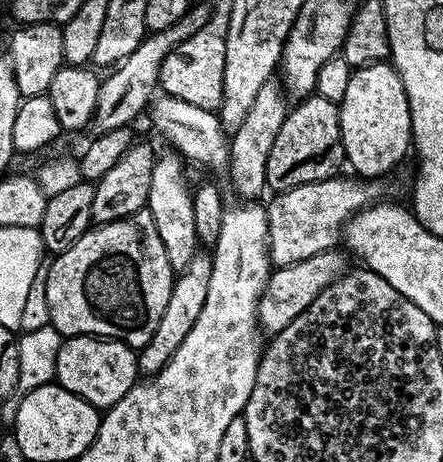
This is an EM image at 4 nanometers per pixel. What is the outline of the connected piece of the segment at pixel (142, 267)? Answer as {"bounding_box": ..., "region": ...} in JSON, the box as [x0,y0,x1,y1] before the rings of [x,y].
{"bounding_box":[45,210,173,350],"region":[[[146,210],[87,229],[69,250],[58,253],[45,272],[47,316],[60,336],[98,336],[119,340],[132,350],[144,348],[161,322],[173,283],[157,222]]]}

